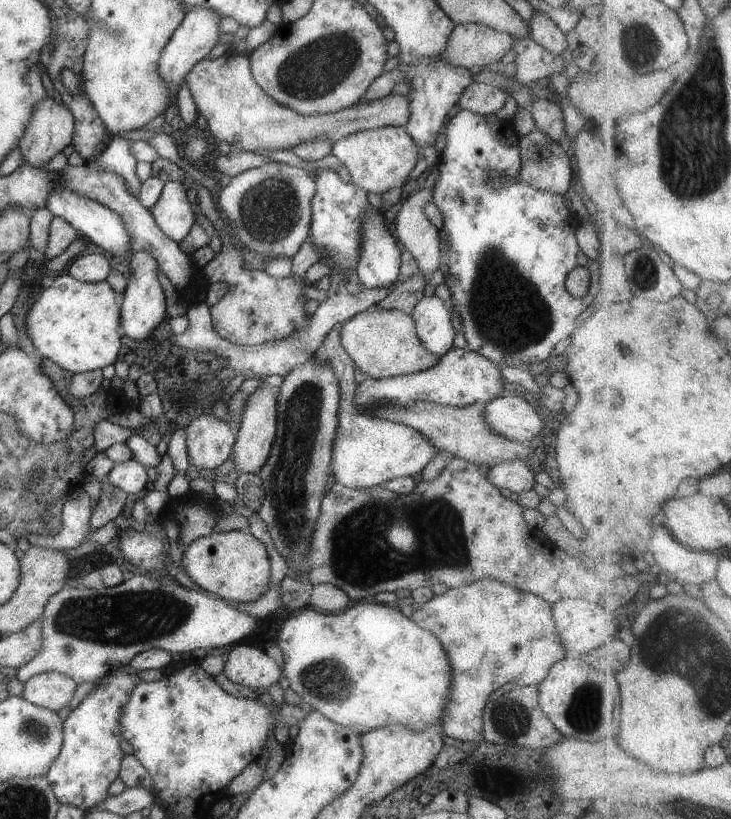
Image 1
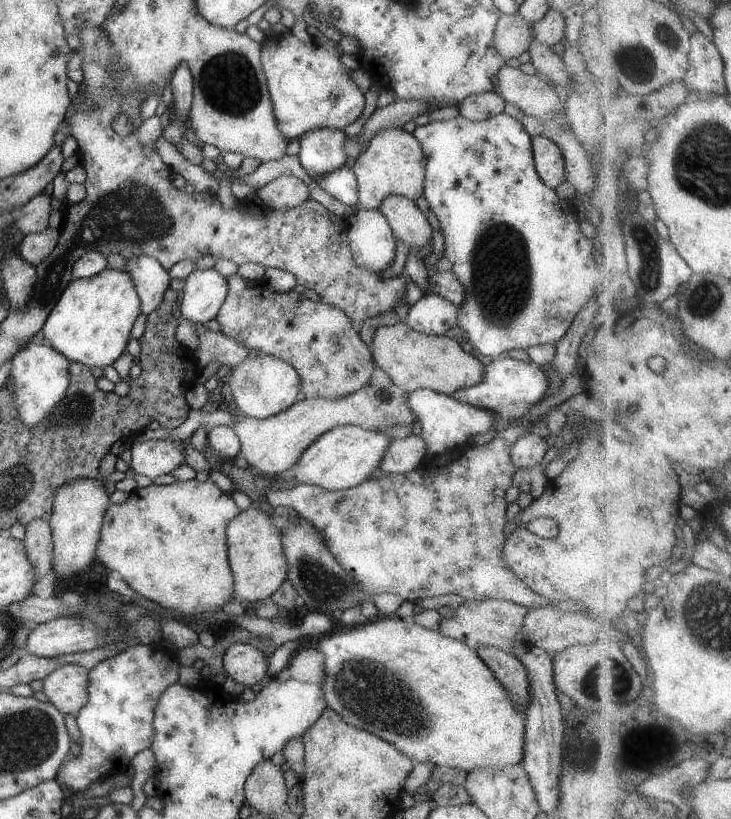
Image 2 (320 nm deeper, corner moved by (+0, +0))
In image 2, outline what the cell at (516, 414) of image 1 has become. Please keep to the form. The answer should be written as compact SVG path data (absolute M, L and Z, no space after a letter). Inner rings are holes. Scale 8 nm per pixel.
M415 389L405 394L407 408L411 410L417 420L419 436L424 438L428 458L455 447L463 448L471 436L487 432L492 428L493 421L499 419L487 409L479 409L470 404L457 402L454 398L431 389Z

